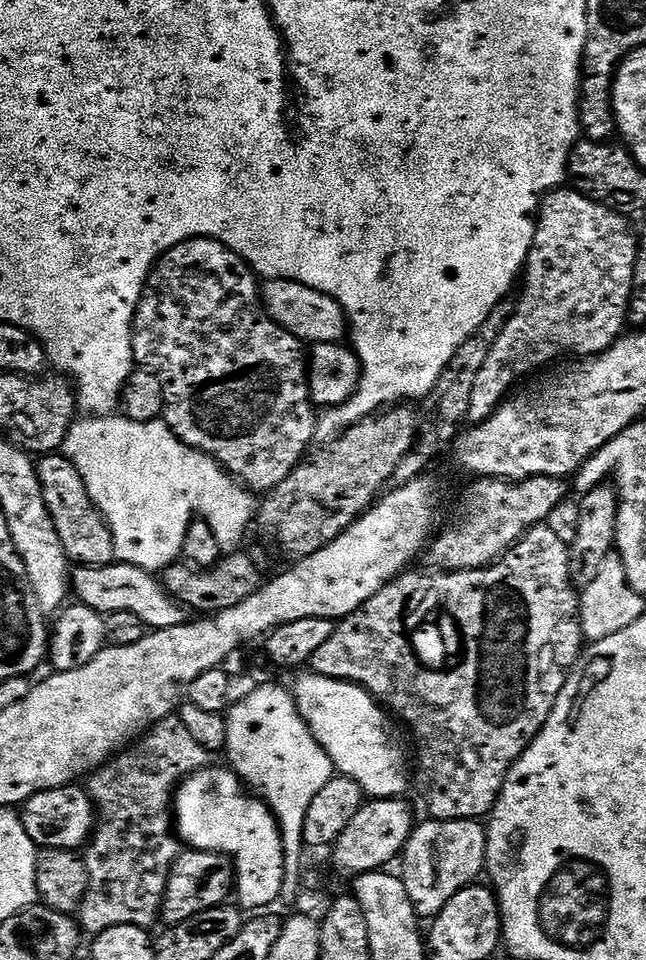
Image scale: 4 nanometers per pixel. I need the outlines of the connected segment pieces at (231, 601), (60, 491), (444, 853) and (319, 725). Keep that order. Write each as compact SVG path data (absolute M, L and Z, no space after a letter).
M240 550L225 555L215 567L197 571L197 576L191 576L188 569L190 568L187 563L173 562L162 572L162 584L167 593L181 605L189 604L194 611L200 612L196 614L215 614L238 606L246 598L253 596L262 583L262 577L256 569L255 562L250 557L243 556Z
M48 454L41 460L37 473L42 496L66 556L84 566L109 565L115 559L112 536L104 520L92 511L92 503L76 468L62 454Z
M425 819L425 824L417 823L412 836L402 853L404 874L402 881L409 901L417 917L435 918L443 910L446 902L454 898L463 888L477 879L485 871L484 846L486 828L479 819L434 820Z
M309 672L299 678L292 694L298 714L304 719L314 740L329 755L335 769L346 775L369 799L399 799L405 794L410 780L406 778L406 764L401 750L388 734L388 719L385 709L364 688L347 681L325 678Z

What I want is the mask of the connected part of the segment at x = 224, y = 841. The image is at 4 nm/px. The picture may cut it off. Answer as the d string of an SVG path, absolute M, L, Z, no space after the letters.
M204 766L200 768L199 771L193 772L192 775L180 781L174 792L174 828L179 839L187 847L188 844L192 847L189 849L200 854L219 854L231 861L234 865L234 892L235 895L240 895L238 904L241 909L260 908L256 910L264 910L267 909L264 908L267 904L277 903L281 899L280 892L283 889L284 878L284 844L280 826L272 809L263 799L255 795L247 796L244 790L246 791L245 785L231 767Z

